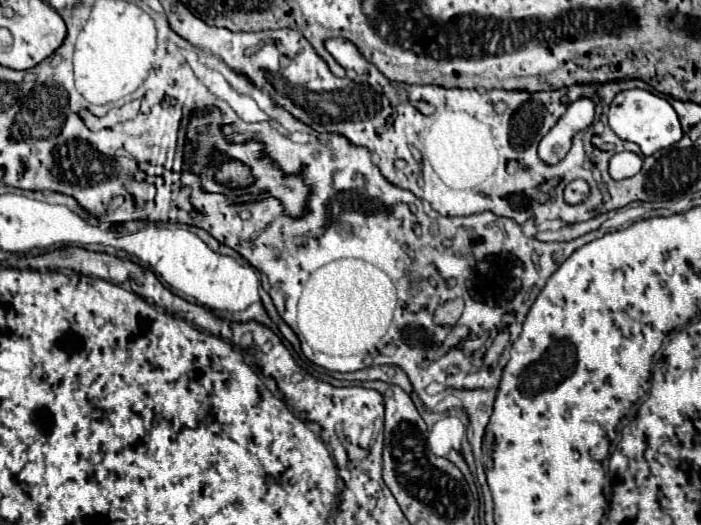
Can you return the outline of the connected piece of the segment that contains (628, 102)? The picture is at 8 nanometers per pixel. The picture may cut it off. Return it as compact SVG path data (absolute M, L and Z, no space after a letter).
M630 89L630 91L620 91L608 109L608 123L612 131L622 140L638 143L644 155L654 155L656 151L670 147L682 137L680 121L676 117L676 111L672 105L658 97L652 95L644 89Z

